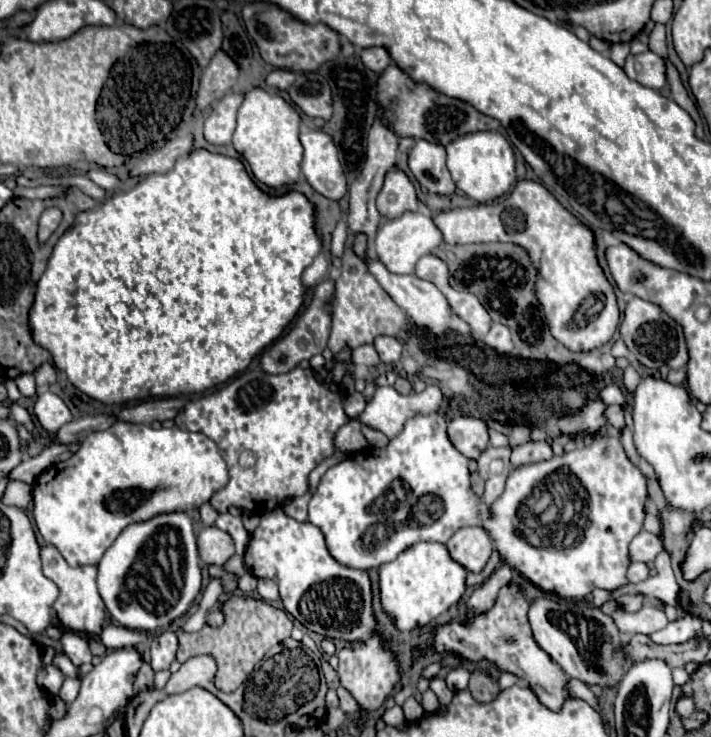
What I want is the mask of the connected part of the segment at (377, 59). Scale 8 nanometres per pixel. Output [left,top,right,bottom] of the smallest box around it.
[360,46,392,72]

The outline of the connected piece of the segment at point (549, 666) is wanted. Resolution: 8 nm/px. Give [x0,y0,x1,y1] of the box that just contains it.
[430,582,572,712]

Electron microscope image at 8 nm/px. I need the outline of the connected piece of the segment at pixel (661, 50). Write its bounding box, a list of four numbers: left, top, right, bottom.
[648,24,666,58]

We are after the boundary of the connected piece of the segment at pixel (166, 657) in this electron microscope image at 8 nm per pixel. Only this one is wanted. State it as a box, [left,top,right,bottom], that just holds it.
[150,632,178,672]

